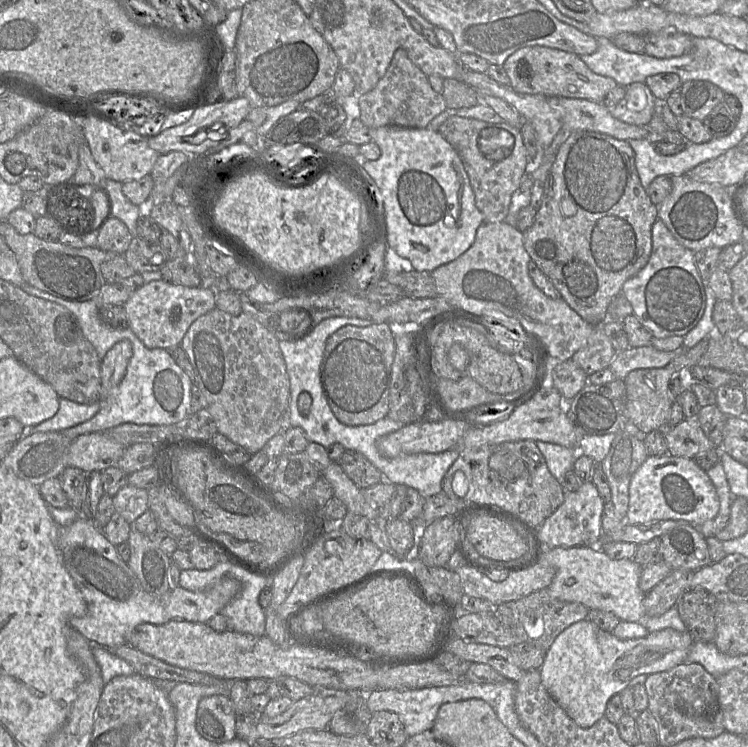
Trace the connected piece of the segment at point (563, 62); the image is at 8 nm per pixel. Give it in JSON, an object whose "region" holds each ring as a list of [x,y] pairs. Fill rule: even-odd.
{"region":[[[543,46],[520,48],[505,60],[502,67],[509,77],[509,86],[518,94],[541,94],[601,103],[604,96],[618,86],[612,78],[592,72],[578,55]]]}

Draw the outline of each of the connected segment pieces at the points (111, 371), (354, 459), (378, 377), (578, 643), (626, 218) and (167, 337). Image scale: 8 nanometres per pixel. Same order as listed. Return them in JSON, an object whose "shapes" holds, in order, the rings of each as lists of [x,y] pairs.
{"shapes":[[[[120,340],[106,353],[101,361],[101,396],[113,393],[123,380],[126,369],[133,355],[129,340]]],[[[345,450],[338,461],[345,474],[361,489],[384,480],[382,473],[361,453]]],[[[372,323],[366,327],[345,325],[327,339],[321,384],[332,412],[342,424],[369,425],[387,417],[394,354],[395,342],[388,323]]],[[[585,619],[556,637],[540,668],[541,681],[569,717],[579,727],[588,729],[605,715],[610,698],[627,688],[634,677],[664,672],[684,663],[694,641],[688,631],[671,628],[644,638],[619,639]]],[[[574,131],[569,134],[568,138],[559,146],[543,185],[542,203],[537,210],[534,223],[523,233],[524,247],[531,260],[553,283],[561,298],[587,323],[593,327],[602,326],[610,303],[622,294],[624,283],[643,269],[649,261],[652,252],[652,227],[658,219],[658,206],[652,203],[640,182],[635,166],[635,154],[629,143],[593,131]]],[[[161,279],[135,290],[123,306],[129,328],[147,348],[174,349],[197,318],[216,308],[216,291],[211,287],[186,287]]]]}

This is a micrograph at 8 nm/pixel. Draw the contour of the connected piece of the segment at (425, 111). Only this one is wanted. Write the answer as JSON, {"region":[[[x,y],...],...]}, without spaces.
{"region":[[[399,48],[376,87],[359,99],[360,120],[369,129],[383,126],[427,128],[429,123],[447,109],[442,93],[435,92],[428,77],[409,59],[407,52]]]}

